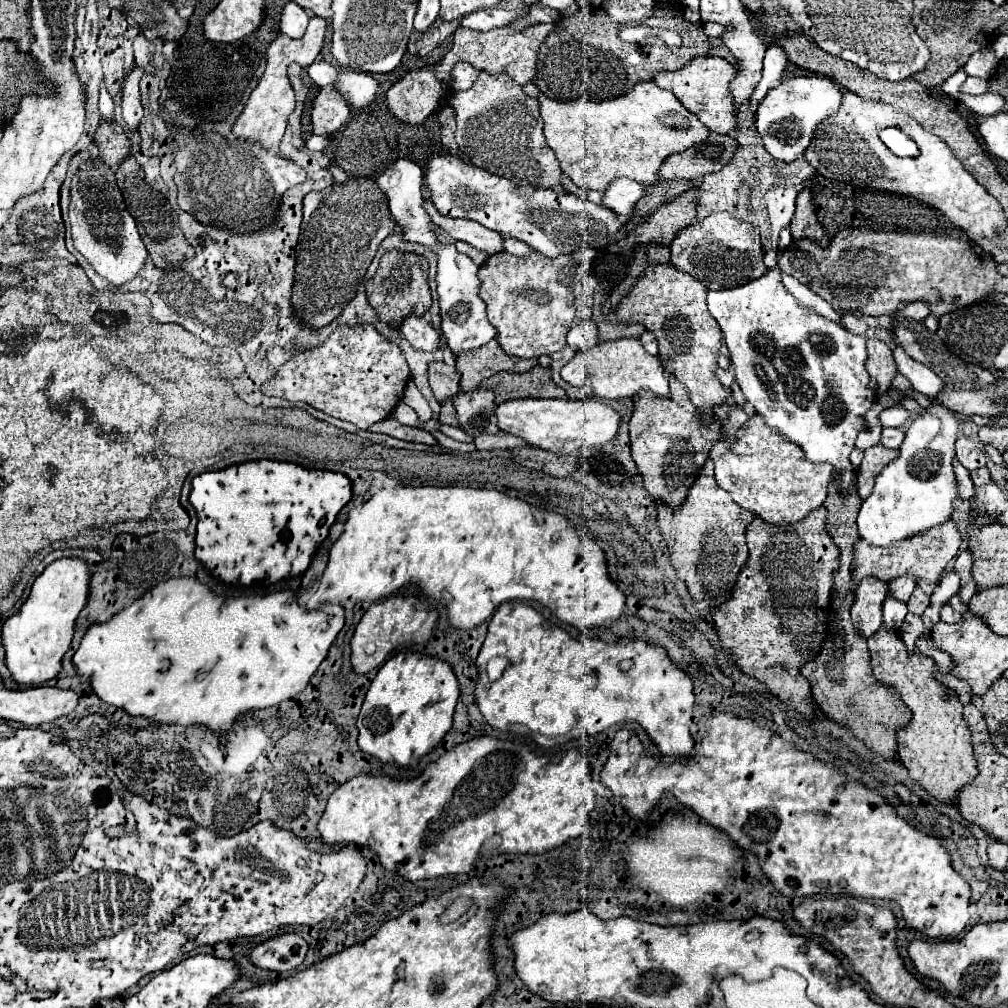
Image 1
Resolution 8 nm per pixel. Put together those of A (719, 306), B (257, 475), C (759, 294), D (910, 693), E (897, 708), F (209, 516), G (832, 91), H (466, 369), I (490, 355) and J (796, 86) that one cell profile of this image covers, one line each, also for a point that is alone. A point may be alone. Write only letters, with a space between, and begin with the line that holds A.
A C
B F
D
E
G J
H I

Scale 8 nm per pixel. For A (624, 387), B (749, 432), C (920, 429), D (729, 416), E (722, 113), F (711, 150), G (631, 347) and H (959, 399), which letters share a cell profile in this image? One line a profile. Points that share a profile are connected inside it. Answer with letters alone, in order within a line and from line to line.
A G
B
C
D
E
F
H

